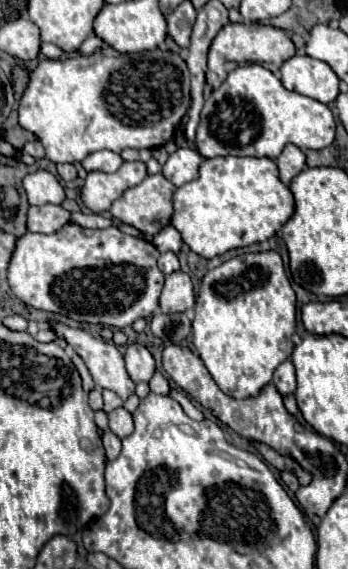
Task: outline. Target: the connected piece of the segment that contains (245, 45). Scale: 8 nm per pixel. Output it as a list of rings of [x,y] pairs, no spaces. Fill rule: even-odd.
[[[227,23],[217,33],[217,37],[209,47],[209,67],[213,69],[223,61],[237,61],[237,63],[259,63],[277,73],[283,61],[287,61],[293,55],[295,55],[295,45],[287,35],[287,31],[279,27],[257,25],[257,23]]]

